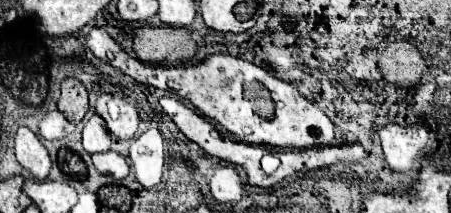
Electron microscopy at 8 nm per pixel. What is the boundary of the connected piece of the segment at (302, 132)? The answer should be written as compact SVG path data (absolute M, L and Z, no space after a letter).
M93 28L87 34L87 48L101 60L107 60L107 50L111 50L115 54L115 60L111 60L115 68L141 84L151 84L159 90L171 90L183 100L187 98L205 118L221 124L243 142L293 150L325 146L333 140L333 122L321 108L301 96L293 84L279 80L265 68L237 56L209 54L199 64L191 66L149 66L137 58L131 58L103 28Z

